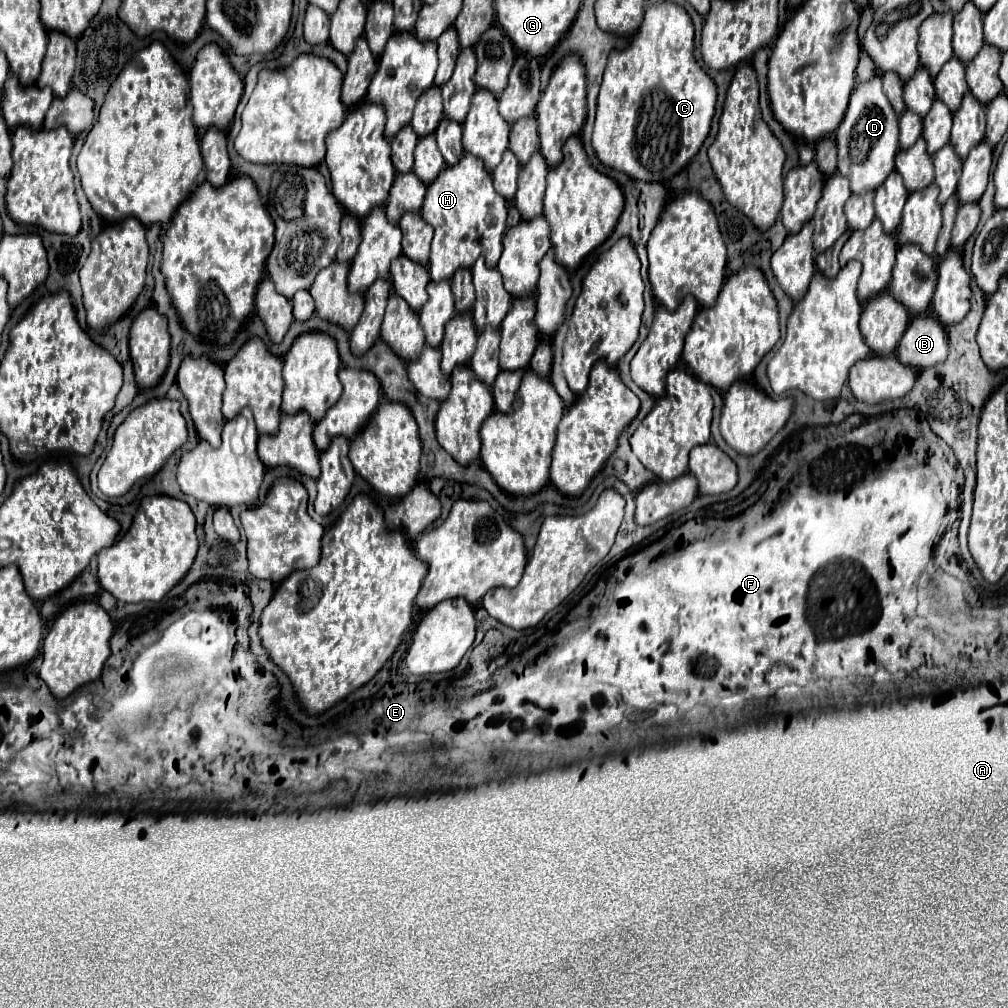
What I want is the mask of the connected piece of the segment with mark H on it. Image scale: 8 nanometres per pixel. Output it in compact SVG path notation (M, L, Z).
M465 152L455 166L443 168L427 186L421 216L435 228L429 262L431 280L439 282L451 278L457 268L471 268L479 256L485 258L487 266L497 266L503 250L501 240L507 228L507 204L505 198L495 192L491 174L485 170L483 162L479 162L473 154Z

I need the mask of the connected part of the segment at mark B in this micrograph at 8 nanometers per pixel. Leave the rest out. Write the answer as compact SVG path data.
M931 316L913 318L899 342L897 358L919 370L945 362L947 334L943 324Z

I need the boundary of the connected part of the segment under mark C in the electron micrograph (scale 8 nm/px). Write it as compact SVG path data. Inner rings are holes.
M659 2L659 4L653 4L653 6L647 6L643 24L641 24L639 32L635 34L631 46L621 50L621 52L613 50L609 54L607 68L605 68L605 74L603 74L603 82L601 82L601 92L599 92L599 98L597 98L597 118L595 118L595 130L593 130L593 150L595 150L595 154L597 154L601 164L611 166L615 170L621 170L621 172L625 172L627 176L631 176L635 180L647 180L647 182L659 182L661 180L661 182L667 182L683 166L687 166L689 160L699 152L703 140L707 138L707 134L711 130L711 120L713 120L713 114L715 114L715 102L717 102L717 86L711 80L711 76L697 64L697 60L693 56L693 22L691 22L689 14L685 12L685 8L675 4L675 2Z

